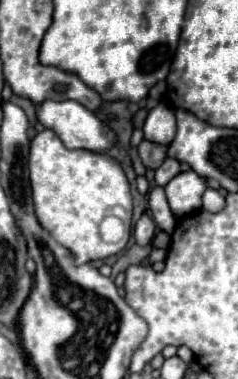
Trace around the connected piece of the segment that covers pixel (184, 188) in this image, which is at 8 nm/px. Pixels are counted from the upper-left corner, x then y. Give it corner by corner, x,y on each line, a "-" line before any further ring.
193,170
177,174
169,184
163,188
169,200
169,206
177,218
199,210
201,208
201,196
207,190
207,182
203,176
195,174

